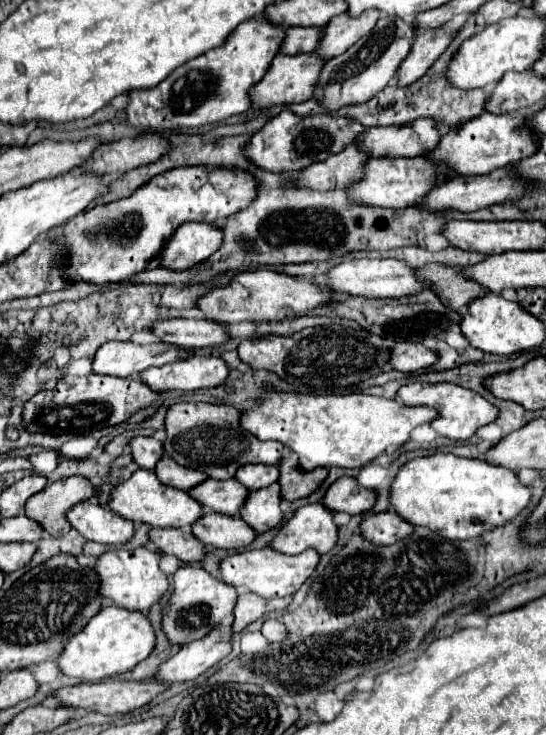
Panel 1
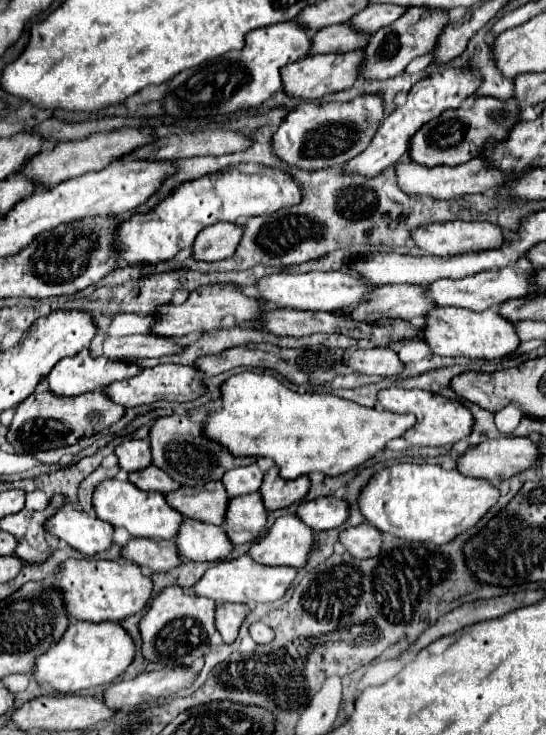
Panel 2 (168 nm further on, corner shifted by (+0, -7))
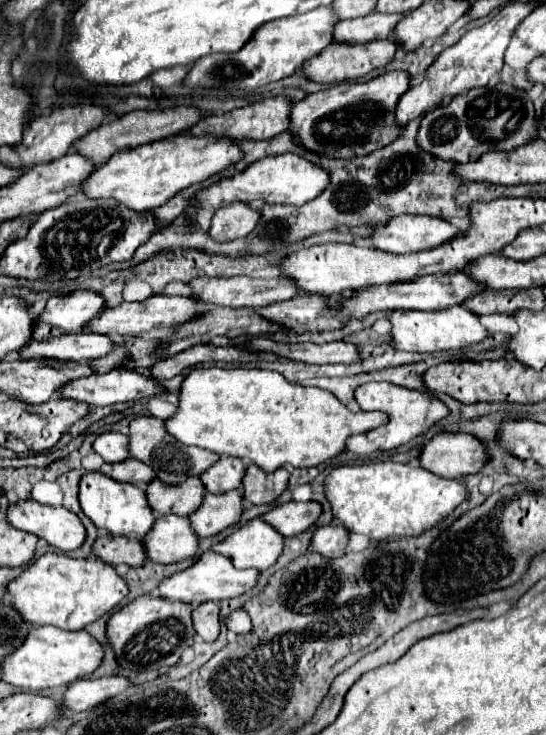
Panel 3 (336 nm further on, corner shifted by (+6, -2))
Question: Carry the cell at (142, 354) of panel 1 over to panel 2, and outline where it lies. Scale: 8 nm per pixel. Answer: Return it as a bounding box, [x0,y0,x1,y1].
[46,352,140,396]

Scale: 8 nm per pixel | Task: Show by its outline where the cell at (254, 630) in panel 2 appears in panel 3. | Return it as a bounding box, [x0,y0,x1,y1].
[226,609,252,635]

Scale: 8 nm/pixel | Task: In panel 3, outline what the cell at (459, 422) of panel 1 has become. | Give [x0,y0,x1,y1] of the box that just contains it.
[356,383,450,451]

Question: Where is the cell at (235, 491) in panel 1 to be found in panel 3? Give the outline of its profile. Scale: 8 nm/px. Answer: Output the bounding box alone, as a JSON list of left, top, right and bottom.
[146,477,204,515]

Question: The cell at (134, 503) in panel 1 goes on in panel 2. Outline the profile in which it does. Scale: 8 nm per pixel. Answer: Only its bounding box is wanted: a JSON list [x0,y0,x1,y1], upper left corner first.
[92,478,182,540]

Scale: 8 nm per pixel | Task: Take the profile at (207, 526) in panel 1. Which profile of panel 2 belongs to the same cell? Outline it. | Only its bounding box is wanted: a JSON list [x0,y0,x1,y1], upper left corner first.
[176,518,232,562]

